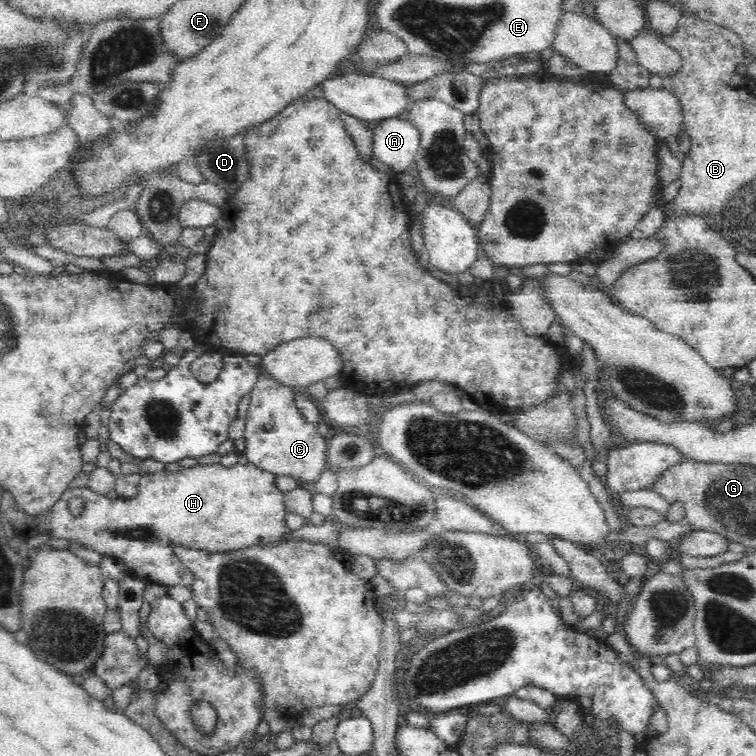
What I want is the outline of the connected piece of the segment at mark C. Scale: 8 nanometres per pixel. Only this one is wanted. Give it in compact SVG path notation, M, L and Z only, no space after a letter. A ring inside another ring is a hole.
M259 375L259 380L252 392L250 392L250 404L245 418L245 429L243 438L245 440L245 449L242 454L260 470L277 474L278 476L291 476L303 486L312 486L318 482L322 473L330 468L328 464L328 443L329 436L322 435L318 431L315 423L308 422L302 415L302 411L296 404L294 390L291 387L276 383L274 379L268 376Z

